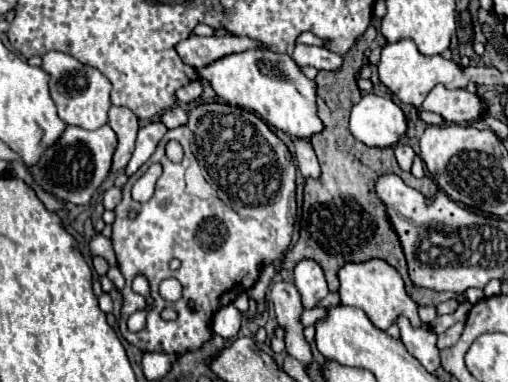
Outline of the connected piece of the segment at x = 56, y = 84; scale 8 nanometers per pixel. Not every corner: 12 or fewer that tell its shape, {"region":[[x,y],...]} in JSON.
{"region":[[64,52],[42,56],[62,122],[108,122],[112,84]]}

